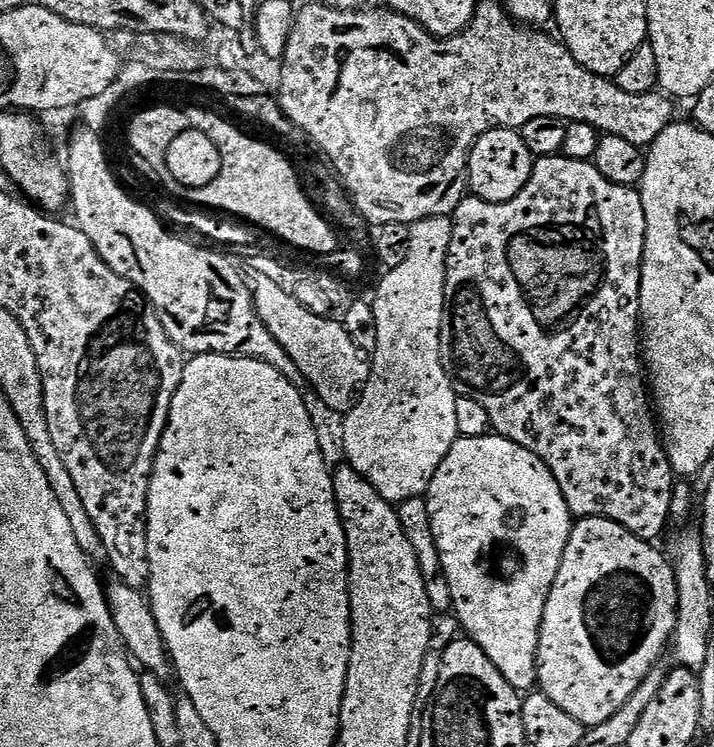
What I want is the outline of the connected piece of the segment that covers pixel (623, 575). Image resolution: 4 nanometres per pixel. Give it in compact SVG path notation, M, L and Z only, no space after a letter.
M585 516L577 519L572 525L572 533L568 539L568 545L562 558L562 566L558 570L558 578L554 578L554 586L550 590L550 598L546 602L546 610L542 614L542 626L540 627L540 649L538 650L538 666L540 667L540 678L538 681L539 691L545 692L554 702L554 706L562 706L570 718L578 718L578 722L584 724L585 729L598 726L606 722L623 706L642 686L642 682L650 674L652 668L661 663L660 655L664 647L669 647L676 630L676 615L679 610L679 592L676 585L676 574L673 561L668 560L656 549L655 543L638 538L630 530L626 530L618 522L607 520L601 516Z

